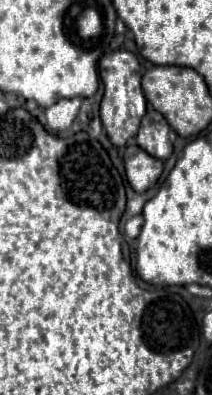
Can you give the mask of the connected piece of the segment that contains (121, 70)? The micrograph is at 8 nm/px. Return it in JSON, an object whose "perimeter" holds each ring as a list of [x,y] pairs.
{"perimeter":[[[118,49],[108,55],[104,55],[98,63],[100,67],[100,79],[104,81],[104,97],[100,103],[100,119],[102,125],[110,137],[110,141],[116,147],[126,145],[130,137],[136,135],[140,127],[140,119],[146,113],[146,97],[140,89],[140,63],[132,51]]]}

